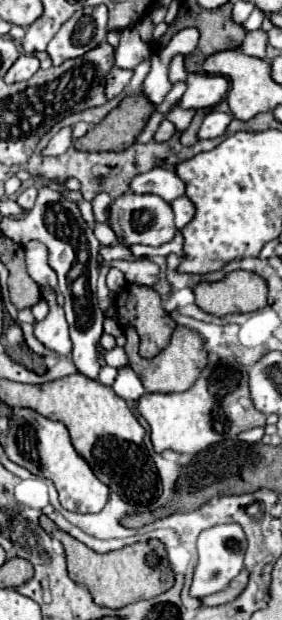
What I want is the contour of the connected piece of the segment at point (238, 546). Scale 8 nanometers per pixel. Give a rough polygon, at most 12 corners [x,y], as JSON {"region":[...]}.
{"region":[[241,525],[201,531],[191,597],[225,589],[243,569]]}

